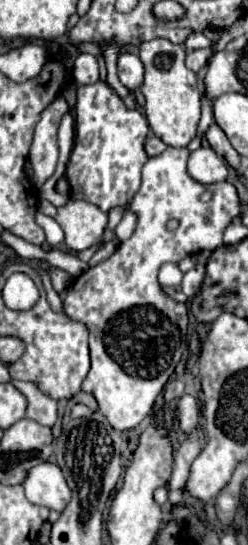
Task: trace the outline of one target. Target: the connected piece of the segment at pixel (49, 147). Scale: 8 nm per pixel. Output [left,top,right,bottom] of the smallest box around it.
[29,96,67,188]

